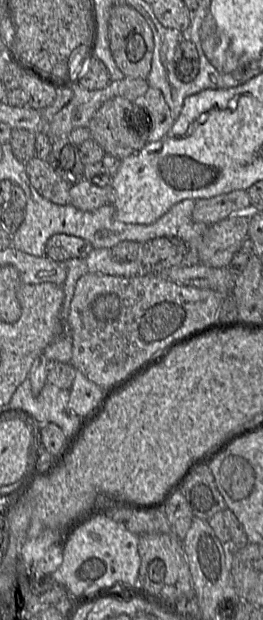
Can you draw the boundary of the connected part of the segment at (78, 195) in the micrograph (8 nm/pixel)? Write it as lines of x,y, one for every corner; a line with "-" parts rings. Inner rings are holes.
83,179
69,190
70,204
82,211
92,211
112,204
114,192
110,185
98,187

